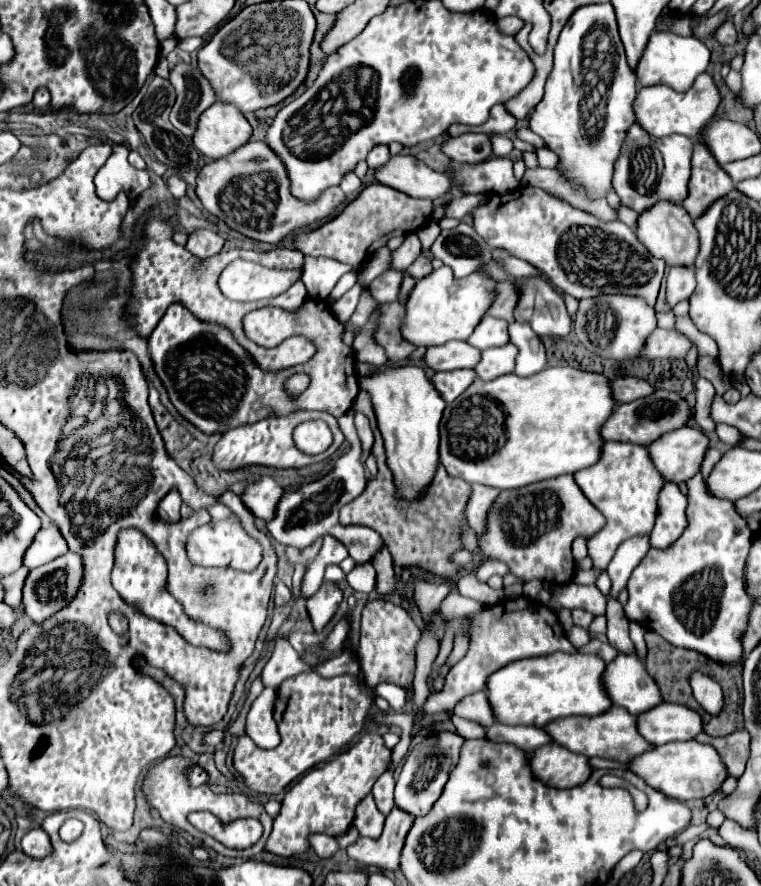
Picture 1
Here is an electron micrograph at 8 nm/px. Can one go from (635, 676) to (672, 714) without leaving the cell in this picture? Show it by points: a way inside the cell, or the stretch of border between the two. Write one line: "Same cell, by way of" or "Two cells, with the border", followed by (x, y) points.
Two cells, with the border (636, 716), (640, 715), (640, 713), (645, 713), (648, 709), (652, 709), (652, 707), (656, 707), (661, 702)

